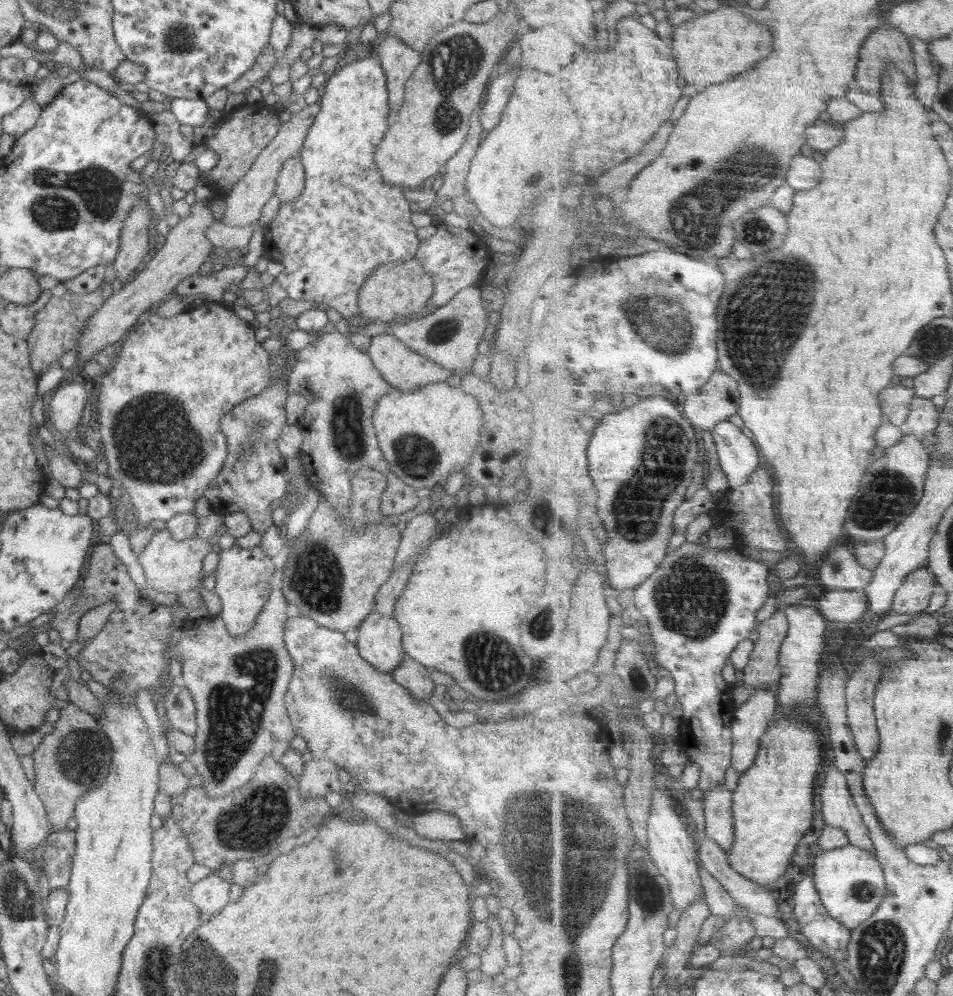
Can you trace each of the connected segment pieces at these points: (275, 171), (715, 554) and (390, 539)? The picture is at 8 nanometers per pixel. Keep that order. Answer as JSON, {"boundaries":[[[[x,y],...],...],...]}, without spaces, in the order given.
{"boundaries":[[[[318,103],[307,105],[298,113],[292,114],[288,121],[281,123],[275,137],[262,149],[255,158],[248,172],[242,177],[224,196],[226,200],[226,211],[224,212],[224,223],[230,226],[243,227],[258,222],[264,204],[272,198],[276,190],[276,177],[279,175],[282,165],[301,151],[308,129],[313,125],[315,116],[320,110]]],[[[707,540],[702,542],[685,542],[680,547],[670,552],[662,563],[662,566],[658,570],[657,574],[654,574],[646,583],[634,588],[634,595],[636,596],[636,606],[642,614],[642,618],[649,624],[649,631],[652,632],[652,636],[655,640],[655,658],[659,666],[663,666],[669,670],[676,682],[675,694],[678,696],[678,701],[683,705],[684,715],[681,717],[680,734],[684,735],[684,749],[688,756],[689,762],[698,763],[702,766],[702,778],[699,782],[698,789],[702,790],[705,798],[708,793],[712,793],[717,786],[724,785],[726,782],[726,772],[728,768],[733,766],[733,750],[734,750],[734,735],[733,724],[734,719],[737,717],[736,703],[732,696],[733,686],[728,686],[728,682],[724,680],[722,672],[724,668],[728,666],[728,660],[730,660],[730,654],[738,648],[738,644],[742,644],[742,640],[748,640],[752,630],[755,629],[756,622],[758,622],[758,612],[764,608],[764,604],[768,602],[770,596],[770,572],[772,570],[768,568],[768,565],[758,562],[758,558],[754,558],[754,554],[746,554],[746,550],[743,549],[743,545],[736,543],[727,549],[714,549],[714,546],[708,546]]],[[[362,468],[356,476],[350,482],[350,489],[352,490],[352,502],[350,502],[350,512],[346,519],[348,522],[342,522],[340,519],[335,517],[335,513],[330,510],[330,506],[326,504],[323,500],[319,504],[318,508],[316,508],[313,515],[310,517],[307,527],[304,531],[302,531],[298,537],[294,537],[292,540],[287,541],[287,560],[285,561],[284,566],[280,569],[282,572],[282,586],[281,591],[284,593],[285,599],[290,604],[294,604],[296,608],[298,608],[298,612],[300,614],[308,614],[308,618],[314,618],[314,622],[325,626],[326,628],[332,628],[332,630],[337,630],[338,632],[346,632],[349,629],[358,628],[361,622],[365,620],[365,618],[374,610],[375,608],[375,596],[378,592],[380,586],[382,586],[383,582],[386,582],[388,578],[390,578],[395,563],[395,556],[399,547],[399,531],[395,525],[387,525],[386,523],[382,523],[382,519],[385,518],[381,512],[381,504],[382,504],[382,494],[384,494],[384,489],[388,486],[386,477],[382,475],[380,472]]]]}

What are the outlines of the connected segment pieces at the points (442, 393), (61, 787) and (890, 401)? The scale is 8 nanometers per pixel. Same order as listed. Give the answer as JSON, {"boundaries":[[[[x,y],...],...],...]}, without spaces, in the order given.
{"boundaries":[[[[440,381],[410,392],[392,388],[376,404],[373,426],[384,452],[384,459],[390,464],[389,470],[408,486],[430,489],[436,483],[445,483],[451,473],[466,471],[471,464],[479,447],[483,410],[471,394],[448,385],[446,381]]],[[[67,703],[59,711],[60,718],[55,722],[53,732],[44,735],[32,753],[36,772],[33,787],[46,807],[54,832],[67,828],[66,822],[74,817],[76,802],[87,790],[102,785],[108,776],[112,758],[108,737],[93,715],[81,711],[74,703]]],[[[898,380],[881,394],[887,421],[902,426],[912,412],[912,401],[917,397],[914,388],[902,385]]]]}

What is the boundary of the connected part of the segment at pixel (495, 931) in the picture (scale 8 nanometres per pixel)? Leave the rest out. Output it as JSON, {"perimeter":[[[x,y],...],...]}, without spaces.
{"perimeter":[[[496,911],[489,917],[487,926],[491,930],[490,944],[480,954],[481,963],[479,969],[482,971],[482,974],[488,975],[488,977],[501,978],[508,963],[503,950],[503,938],[505,936]]]}

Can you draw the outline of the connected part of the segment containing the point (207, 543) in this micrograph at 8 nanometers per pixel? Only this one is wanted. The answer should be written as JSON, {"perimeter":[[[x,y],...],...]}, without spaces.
{"perimeter":[[[167,528],[160,531],[156,530],[148,545],[138,556],[148,586],[157,592],[172,592],[174,594],[185,590],[197,590],[198,588],[209,615],[219,614],[222,610],[222,602],[218,594],[213,589],[206,589],[200,581],[200,573],[203,570],[202,561],[208,553],[212,552],[213,542],[210,539],[202,540],[197,537],[197,534],[180,541],[174,539]]]}

